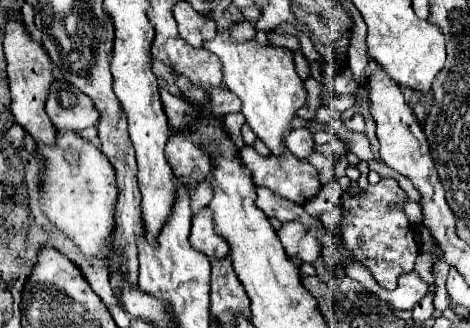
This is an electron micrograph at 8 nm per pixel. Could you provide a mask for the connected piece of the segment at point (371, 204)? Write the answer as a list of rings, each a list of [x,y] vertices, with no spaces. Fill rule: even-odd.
[[[380,179],[362,195],[346,197],[342,205],[344,213],[340,221],[340,235],[346,247],[356,255],[356,261],[360,261],[384,289],[396,289],[396,279],[414,269],[418,255],[418,243],[404,213],[404,203],[406,193],[398,187],[398,183],[394,179]]]

